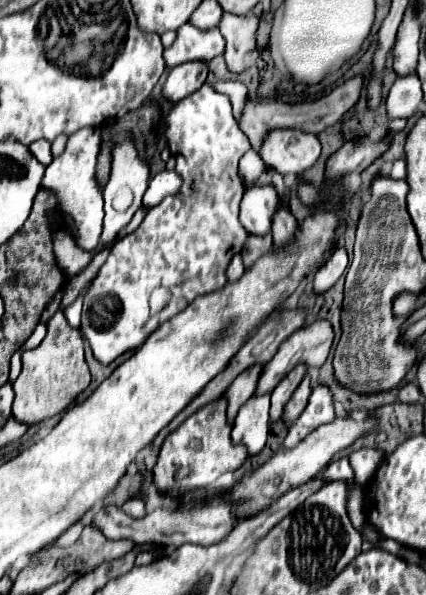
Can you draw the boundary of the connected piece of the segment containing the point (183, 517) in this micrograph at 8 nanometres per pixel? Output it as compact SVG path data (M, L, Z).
M218 501L218 503L206 505L206 507L192 507L192 509L186 509L186 511L156 509L142 519L132 519L120 507L102 505L102 507L94 507L86 515L86 521L88 521L88 525L102 529L102 533L108 539L130 539L136 545L160 543L160 545L166 545L168 549L178 549L184 543L198 543L198 545L206 547L206 545L218 543L220 539L224 539L230 533L230 529L238 521L234 509L236 509L236 505Z

